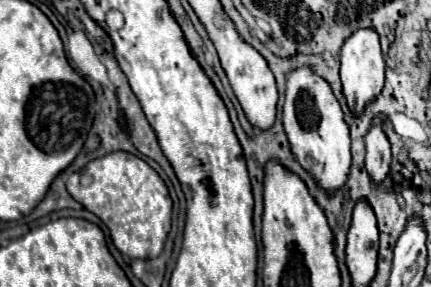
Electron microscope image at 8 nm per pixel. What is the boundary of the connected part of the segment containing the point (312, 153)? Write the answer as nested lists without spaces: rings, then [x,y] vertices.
[[[302,67],[288,73],[282,123],[292,153],[302,169],[312,175],[312,179],[320,189],[326,191],[326,195],[334,195],[336,191],[340,191],[350,175],[350,133],[330,85],[322,77],[314,75],[312,69]]]

